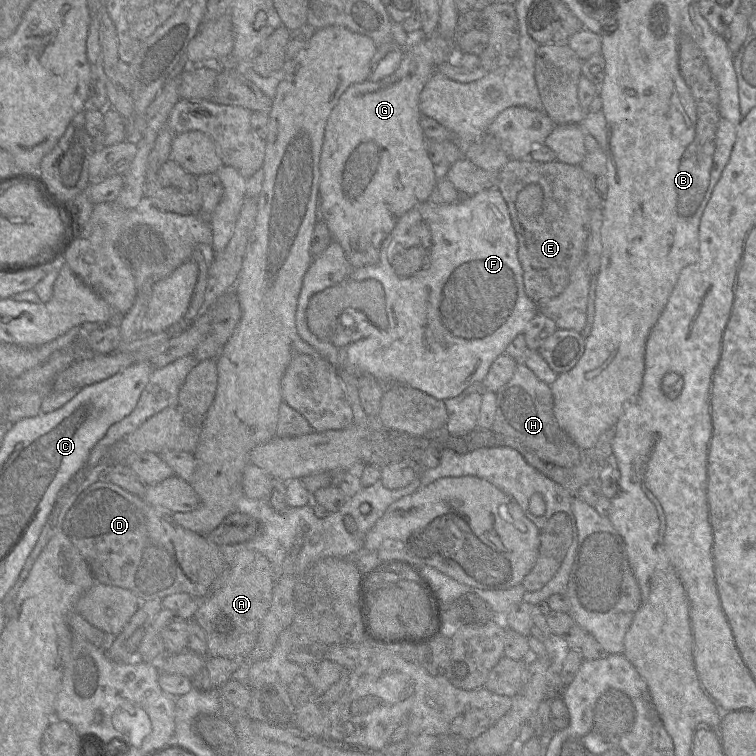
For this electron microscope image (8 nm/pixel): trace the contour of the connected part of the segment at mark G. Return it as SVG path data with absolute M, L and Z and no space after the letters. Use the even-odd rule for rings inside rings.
M437 33L425 37L413 47L405 48L400 66L390 76L378 82L365 80L361 83L349 86L340 96L328 117L319 165L319 195L321 197L322 220L326 223L332 235L332 240L340 244L346 259L355 268L375 265L379 261L379 252L382 242L394 229L398 219L416 205L427 201L436 186L440 170L433 165L426 151L427 140L423 135L421 126L423 115L419 110L419 100L424 86L429 81L431 75L436 71L436 68L448 60L455 60L453 58L453 41L450 42Z

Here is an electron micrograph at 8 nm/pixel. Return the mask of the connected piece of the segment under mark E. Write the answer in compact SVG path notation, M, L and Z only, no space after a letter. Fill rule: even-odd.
M529 158L511 159L497 173L495 187L507 205L517 238L525 293L534 302L559 295L566 288L574 268L584 259L591 213L603 206L603 197L595 187L594 178L580 166L557 160L539 163ZM531 184L541 188L543 204L541 212L528 219L518 214L516 199L520 191Z

